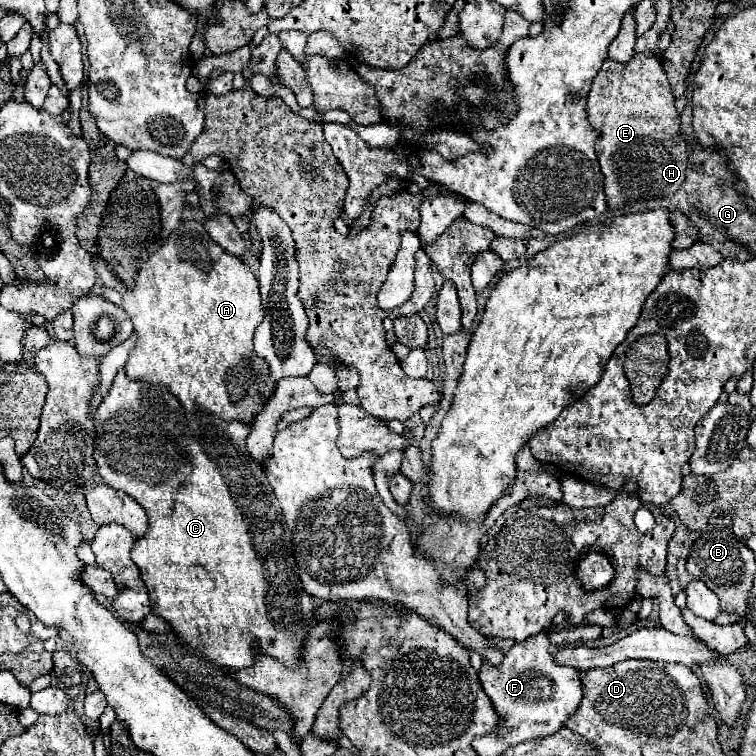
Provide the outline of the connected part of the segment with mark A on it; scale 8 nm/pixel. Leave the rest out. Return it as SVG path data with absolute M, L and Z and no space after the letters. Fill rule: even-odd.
M184 221L142 265L136 277L136 287L120 287L118 291L124 299L122 307L138 333L138 343L124 365L128 379L140 379L168 389L190 415L204 411L218 415L224 421L240 421L246 425L254 423L256 415L272 397L276 381L270 379L266 361L252 349L252 337L264 319L264 309L258 281L242 259L228 255L220 245L216 245L208 237L204 225Z

